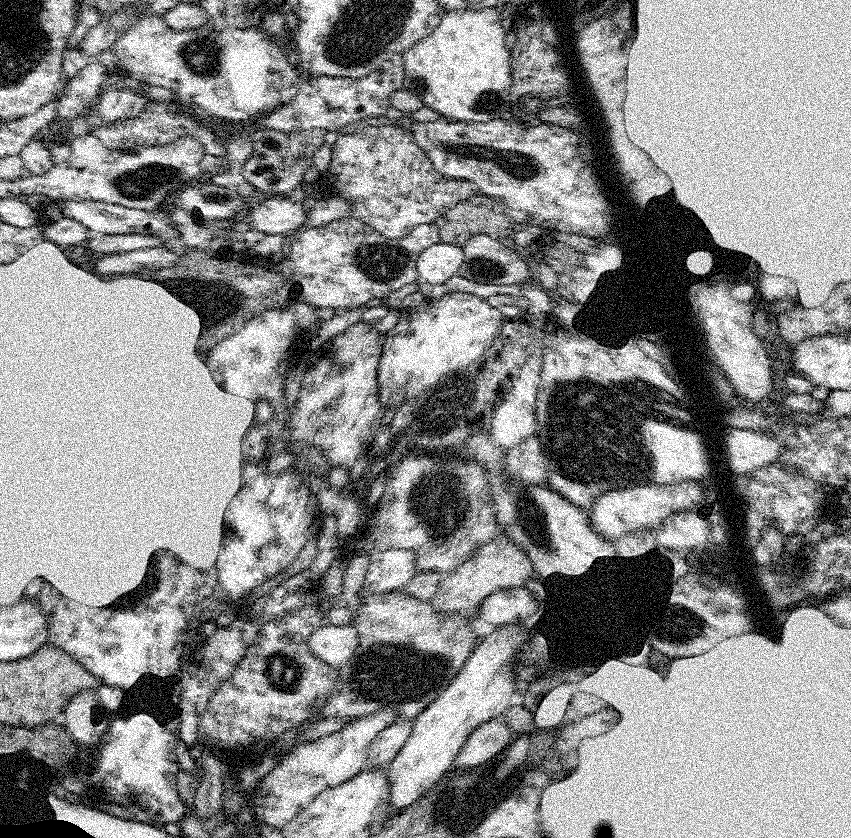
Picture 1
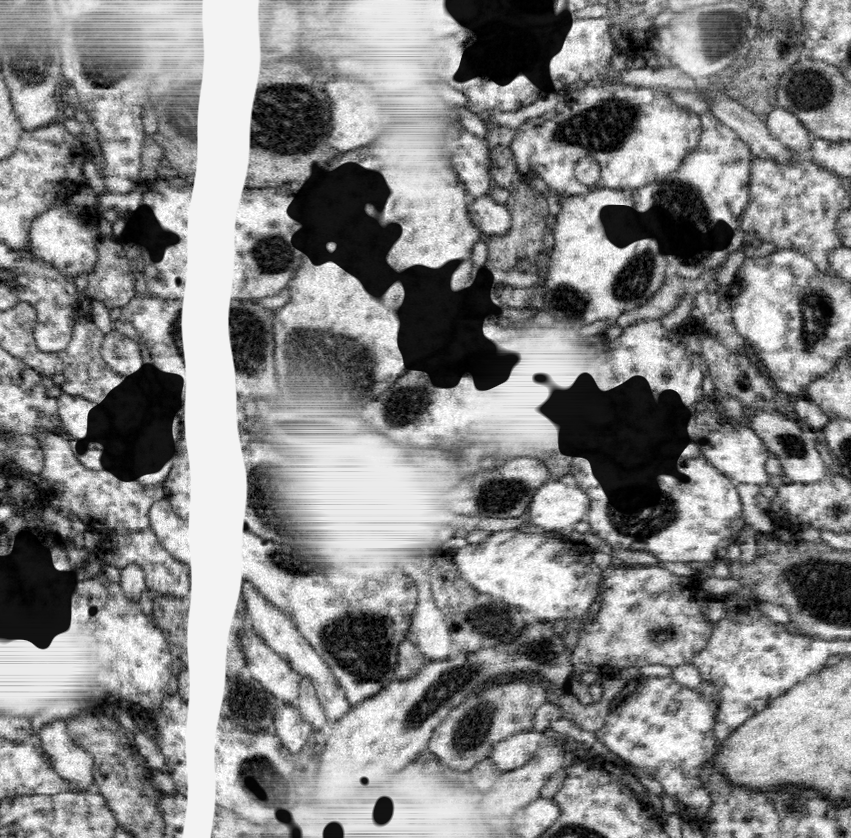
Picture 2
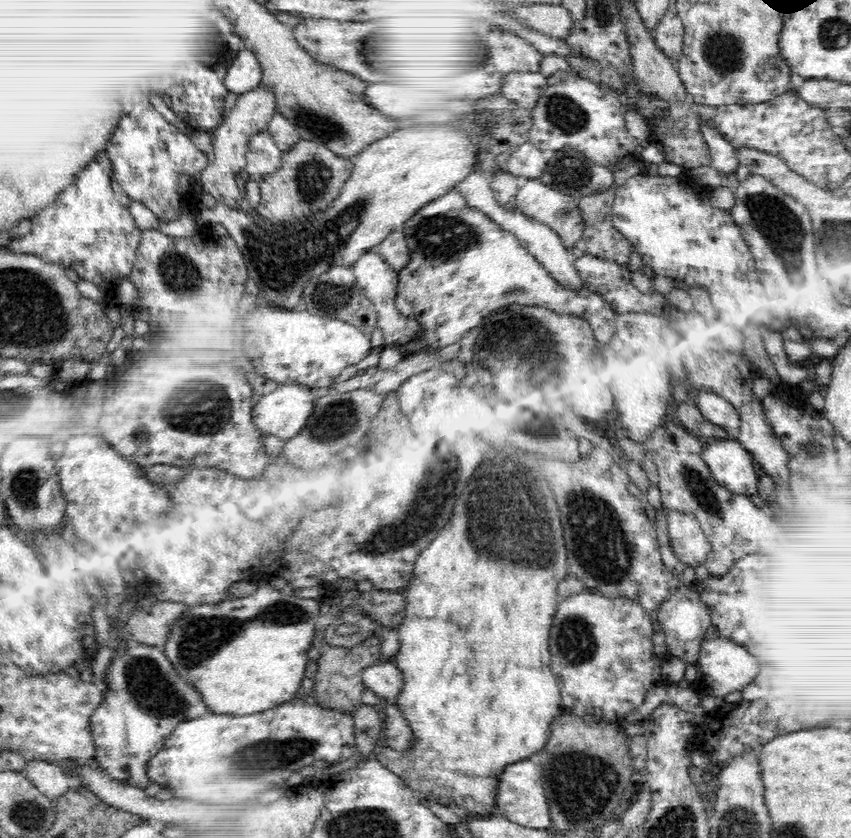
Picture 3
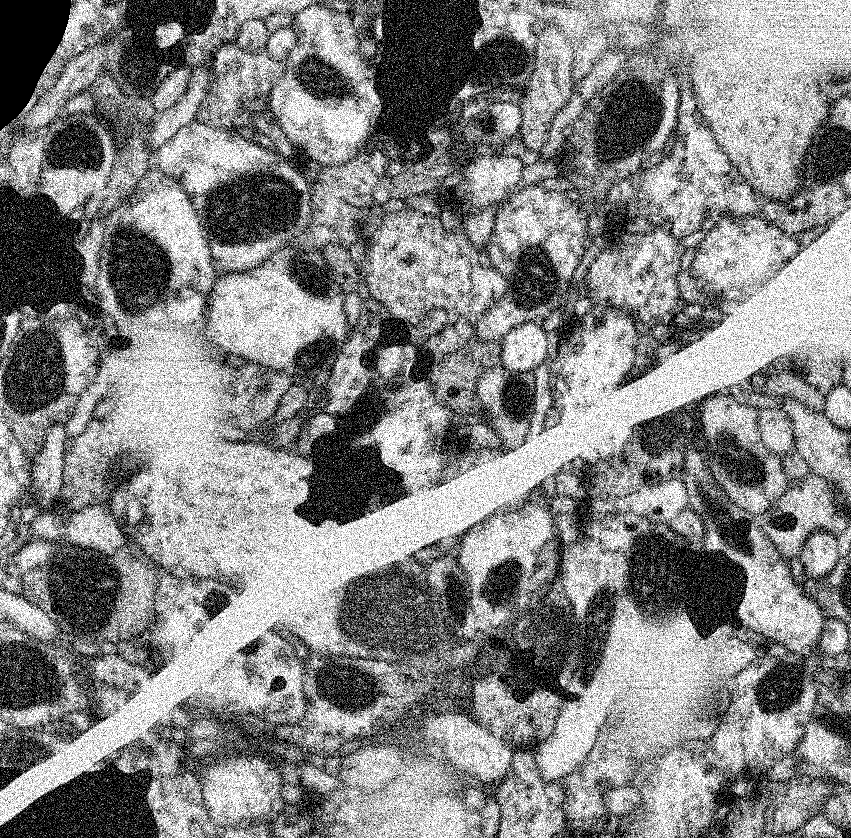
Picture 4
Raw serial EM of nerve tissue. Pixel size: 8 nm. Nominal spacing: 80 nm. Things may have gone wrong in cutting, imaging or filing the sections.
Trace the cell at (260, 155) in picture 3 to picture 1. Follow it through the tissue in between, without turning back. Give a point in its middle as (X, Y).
(385, 572)

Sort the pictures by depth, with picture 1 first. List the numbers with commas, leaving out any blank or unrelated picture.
1, 4, 2, 3

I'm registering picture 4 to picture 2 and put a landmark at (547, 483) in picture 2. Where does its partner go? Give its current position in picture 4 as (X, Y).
(505, 364)

